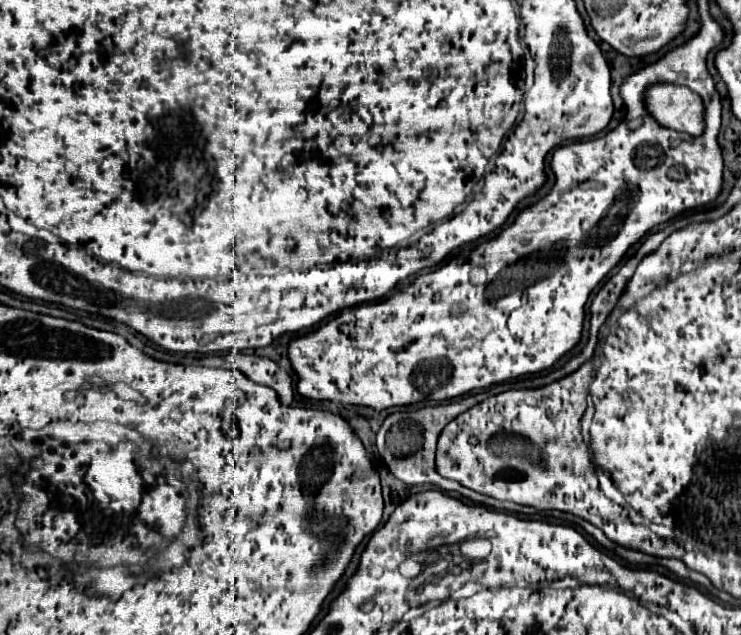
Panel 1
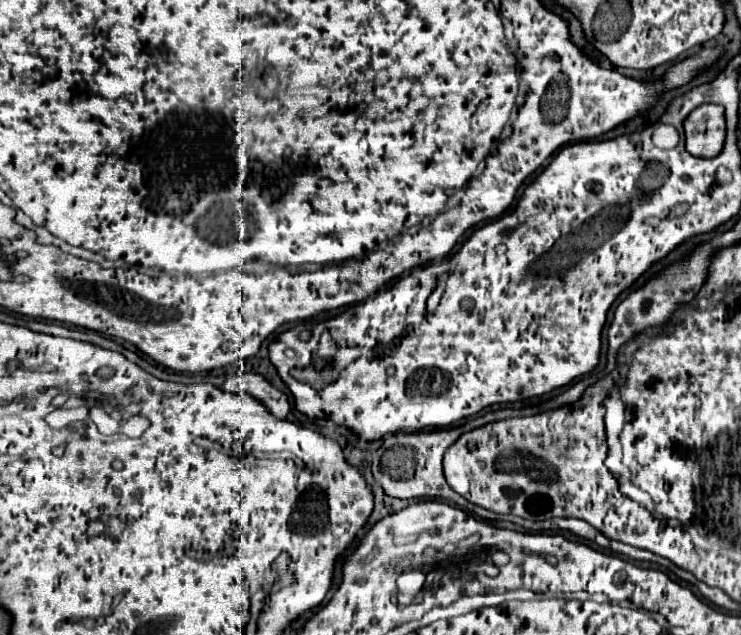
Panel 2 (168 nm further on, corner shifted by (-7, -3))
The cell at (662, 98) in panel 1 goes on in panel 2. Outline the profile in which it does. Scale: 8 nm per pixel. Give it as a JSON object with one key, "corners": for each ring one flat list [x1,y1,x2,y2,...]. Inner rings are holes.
{"corners":[[699,105,685,121,685,143,695,157,713,157,725,141,725,117,721,105]]}

